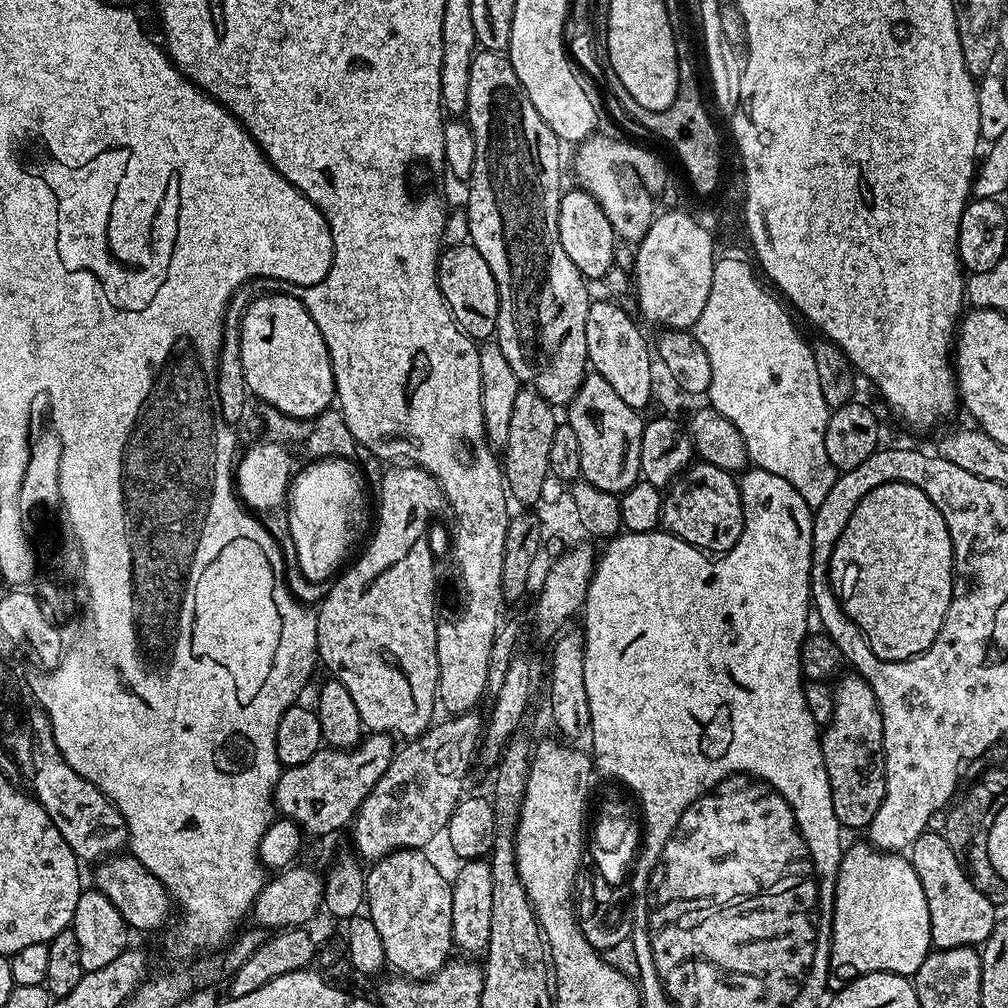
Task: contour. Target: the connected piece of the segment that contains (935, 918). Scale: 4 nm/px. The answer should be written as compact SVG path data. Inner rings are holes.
M925 834L917 838L910 849L910 859L918 882L922 882L922 894L926 894L926 906L930 910L930 934L932 948L957 948L958 946L983 945L990 938L998 919L997 905L978 890L968 873L958 866L954 850L943 835Z

